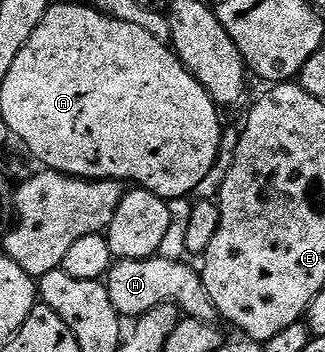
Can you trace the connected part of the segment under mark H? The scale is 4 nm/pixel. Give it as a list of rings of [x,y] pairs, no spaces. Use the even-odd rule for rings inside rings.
[[[161,257],[122,259],[110,267],[107,285],[112,303],[115,304],[117,310],[124,317],[137,318],[159,303],[174,302],[186,317],[209,325],[218,323],[220,314],[207,293],[200,273],[183,262]]]

